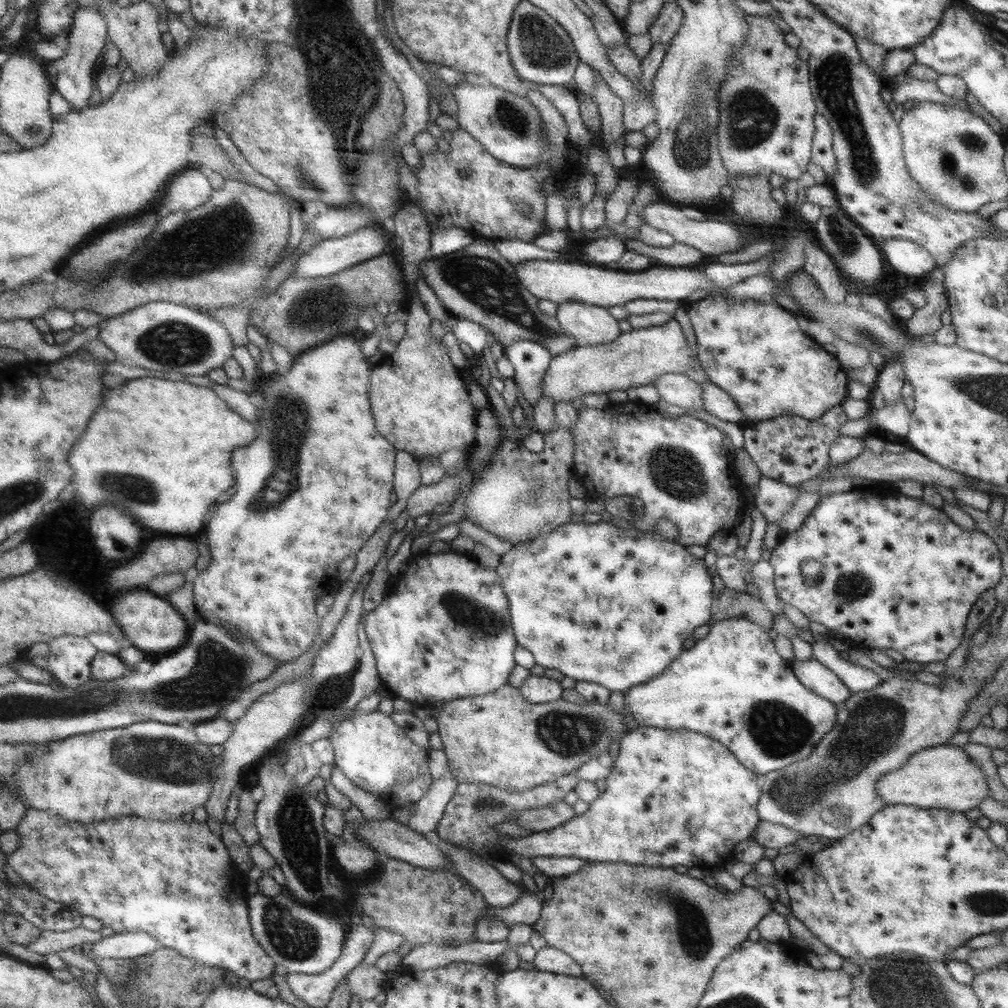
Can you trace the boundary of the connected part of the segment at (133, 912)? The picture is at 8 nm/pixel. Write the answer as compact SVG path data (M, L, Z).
M29 809L22 819L22 823L16 828L20 834L20 847L15 852L7 854L7 862L22 878L31 885L39 894L46 896L66 905L73 906L84 916L93 916L102 922L103 926L113 928L116 933L125 932L147 932L155 936L164 947L174 949L178 954L194 959L203 965L215 966L221 969L230 970L238 979L256 982L264 978L272 978L276 963L268 956L268 953L256 942L250 926L250 915L248 914L248 898L246 882L247 876L237 869L235 863L229 856L224 845L222 836L213 834L206 822L186 823L181 819L172 821L160 821L144 819L136 816L124 816L122 819L109 819L92 823L80 823L79 821L68 821L48 812Z

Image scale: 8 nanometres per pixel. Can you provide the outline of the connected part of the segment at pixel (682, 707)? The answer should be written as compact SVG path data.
M726 618L726 620L711 622L708 634L703 639L690 642L680 653L680 656L672 660L669 666L658 676L628 689L625 692L625 705L626 712L630 712L640 726L648 725L654 728L668 728L670 730L684 728L721 742L740 761L740 764L743 764L750 772L761 777L768 774L768 772L787 767L789 764L810 755L812 746L816 746L822 740L822 737L833 727L837 717L836 704L808 690L795 675L791 661L778 655L774 647L774 639L770 638L770 633L766 632L759 624L746 620L746 618Z

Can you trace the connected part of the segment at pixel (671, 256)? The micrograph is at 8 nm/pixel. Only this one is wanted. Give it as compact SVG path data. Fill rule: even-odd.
M629 237L626 245L628 249L638 254L654 258L661 265L668 267L698 267L707 258L700 249L676 240L671 246L656 247Z

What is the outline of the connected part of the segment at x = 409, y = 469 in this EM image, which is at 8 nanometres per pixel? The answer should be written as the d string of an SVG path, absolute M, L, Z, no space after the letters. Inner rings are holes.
M398 450L395 458L394 486L397 494L396 502L389 508L384 521L394 521L405 510L408 499L415 490L423 485L418 460L405 450Z

